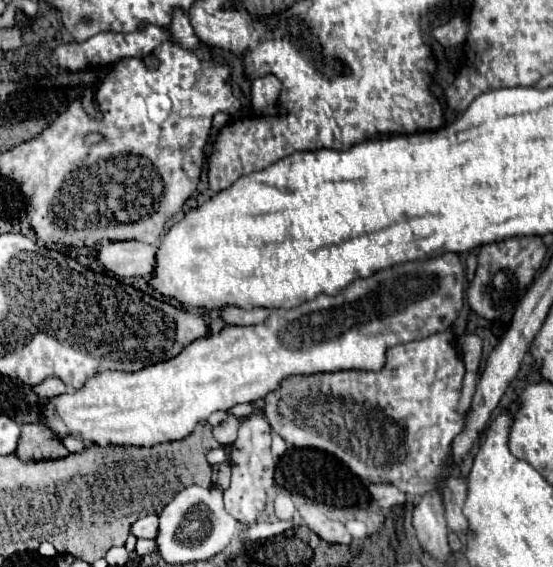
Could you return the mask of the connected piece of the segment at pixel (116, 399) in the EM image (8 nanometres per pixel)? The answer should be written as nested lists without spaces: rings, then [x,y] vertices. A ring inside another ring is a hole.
[[[444,254],[444,256],[438,256],[438,258],[432,258],[432,260],[418,260],[418,262],[406,262],[406,264],[398,264],[398,266],[392,266],[392,268],[386,268],[386,270],[380,270],[376,272],[374,276],[370,278],[362,278],[362,280],[356,280],[352,282],[346,290],[342,290],[338,296],[326,296],[326,294],[320,294],[316,300],[312,302],[304,302],[296,308],[274,308],[270,312],[270,318],[264,322],[264,324],[256,324],[256,326],[226,326],[224,330],[216,332],[216,334],[210,334],[206,338],[200,338],[198,342],[192,342],[190,346],[186,346],[176,358],[170,358],[166,362],[158,362],[158,364],[152,364],[152,366],[146,366],[142,370],[136,370],[136,372],[122,372],[122,370],[106,370],[106,372],[100,372],[96,376],[92,376],[82,388],[74,390],[74,392],[68,392],[68,394],[58,394],[58,396],[50,396],[46,398],[40,406],[38,406],[38,412],[40,412],[40,422],[56,436],[56,438],[66,438],[66,436],[78,436],[84,444],[98,444],[98,446],[156,446],[156,444],[162,444],[162,442],[172,442],[172,440],[182,440],[186,438],[196,424],[204,422],[212,412],[216,410],[228,410],[236,404],[242,404],[242,402],[254,402],[254,400],[262,400],[270,390],[276,390],[278,388],[278,382],[290,374],[316,374],[316,372],[334,372],[334,370],[380,370],[384,366],[384,352],[386,348],[390,346],[396,346],[396,344],[404,344],[404,342],[412,342],[412,340],[422,340],[426,336],[432,336],[436,332],[442,332],[446,328],[450,328],[454,324],[454,320],[458,318],[458,312],[462,310],[462,304],[464,304],[464,266],[460,262],[460,258],[456,254]]]

